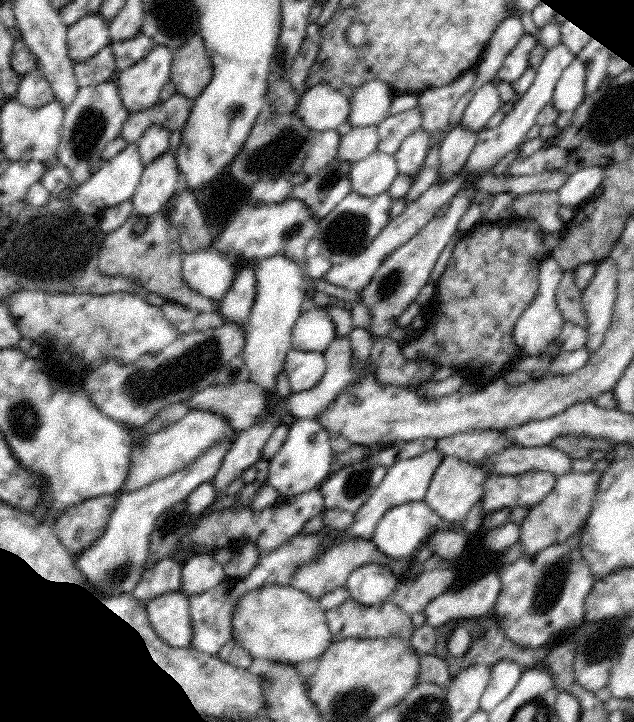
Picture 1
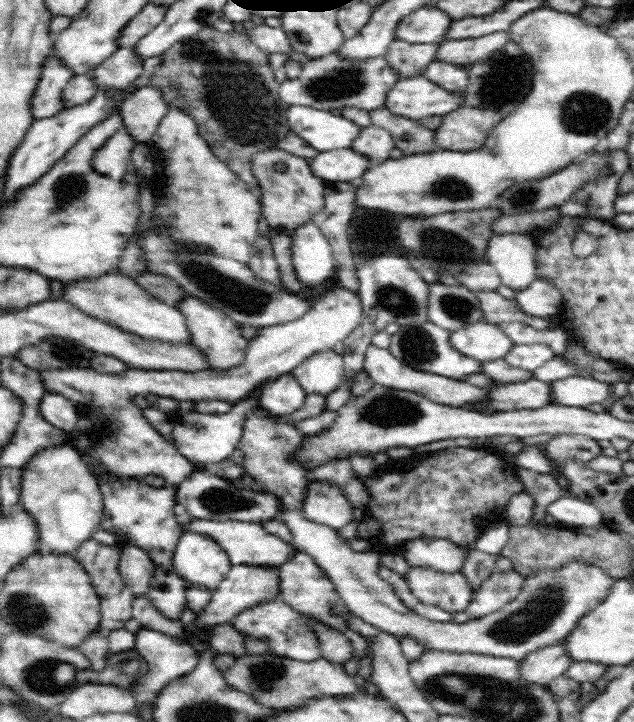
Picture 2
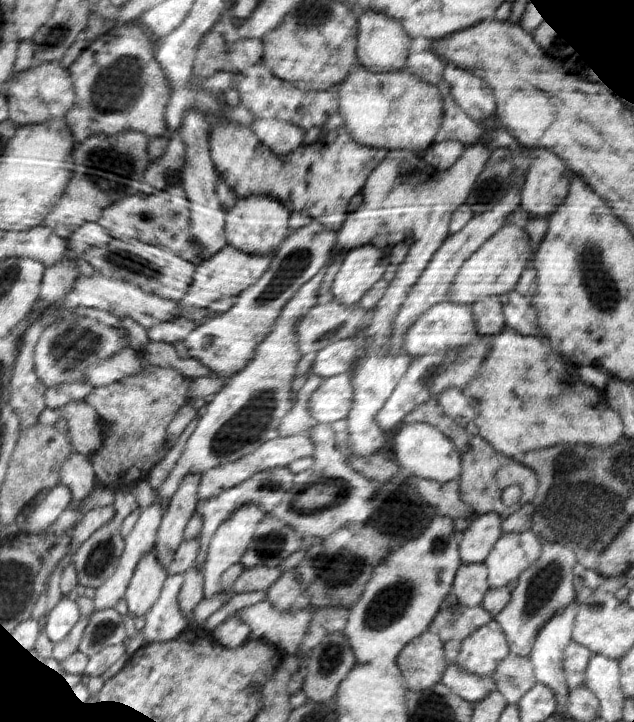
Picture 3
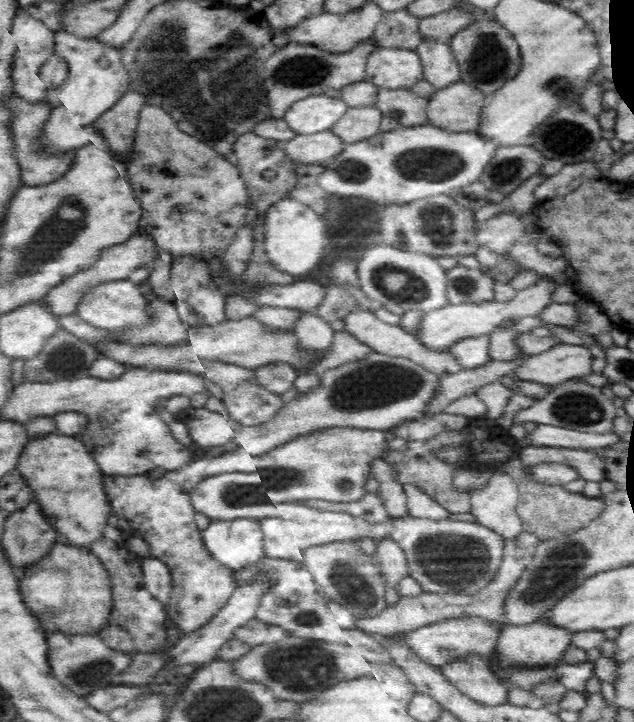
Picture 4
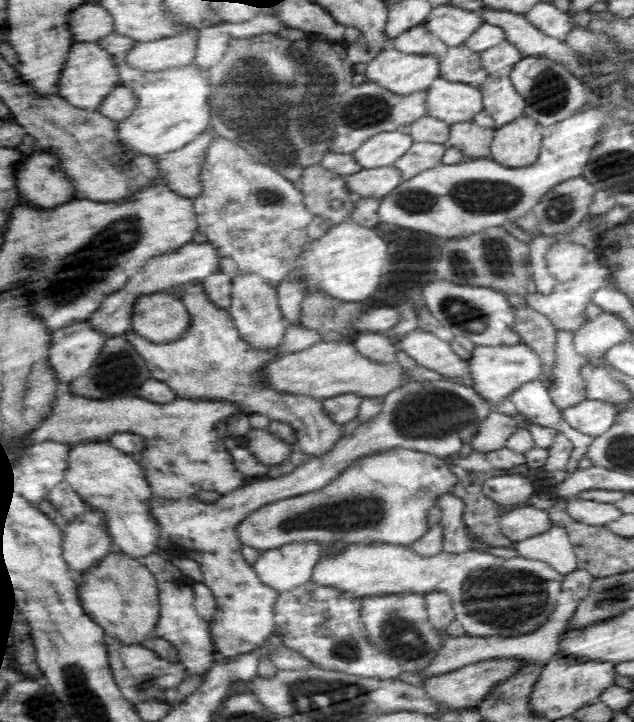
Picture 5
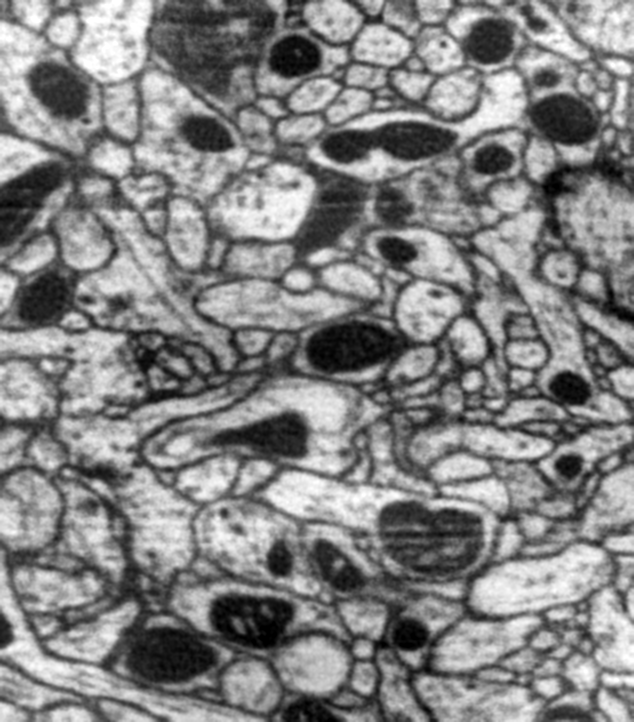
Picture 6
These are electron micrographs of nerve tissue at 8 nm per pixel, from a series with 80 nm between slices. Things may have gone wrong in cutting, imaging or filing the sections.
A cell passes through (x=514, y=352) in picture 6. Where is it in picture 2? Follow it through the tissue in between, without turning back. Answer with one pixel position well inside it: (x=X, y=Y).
(x=578, y=392)

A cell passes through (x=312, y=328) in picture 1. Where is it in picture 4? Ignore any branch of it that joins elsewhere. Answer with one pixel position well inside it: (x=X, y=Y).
(x=314, y=333)

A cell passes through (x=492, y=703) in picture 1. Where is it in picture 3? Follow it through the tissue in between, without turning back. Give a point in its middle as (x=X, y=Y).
(x=159, y=21)

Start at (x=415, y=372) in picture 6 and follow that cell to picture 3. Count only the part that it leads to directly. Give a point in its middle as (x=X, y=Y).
(x=178, y=510)

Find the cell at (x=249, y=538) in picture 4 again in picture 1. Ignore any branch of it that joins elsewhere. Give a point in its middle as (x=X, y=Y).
(x=403, y=528)

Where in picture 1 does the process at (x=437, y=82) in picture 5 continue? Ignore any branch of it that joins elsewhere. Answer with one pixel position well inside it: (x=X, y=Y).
(x=140, y=86)

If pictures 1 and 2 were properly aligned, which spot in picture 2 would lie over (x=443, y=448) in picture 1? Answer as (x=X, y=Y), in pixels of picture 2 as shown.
(x=284, y=553)

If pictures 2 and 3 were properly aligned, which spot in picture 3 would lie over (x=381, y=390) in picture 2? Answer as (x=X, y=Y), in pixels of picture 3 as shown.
(x=261, y=435)

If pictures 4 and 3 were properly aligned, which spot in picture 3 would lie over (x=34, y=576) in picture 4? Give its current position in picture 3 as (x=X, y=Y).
(x=351, y=32)

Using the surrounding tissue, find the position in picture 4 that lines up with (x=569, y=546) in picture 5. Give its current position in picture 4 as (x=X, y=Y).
(x=518, y=508)

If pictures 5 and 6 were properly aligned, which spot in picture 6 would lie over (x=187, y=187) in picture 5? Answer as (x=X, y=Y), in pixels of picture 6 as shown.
(x=126, y=124)

